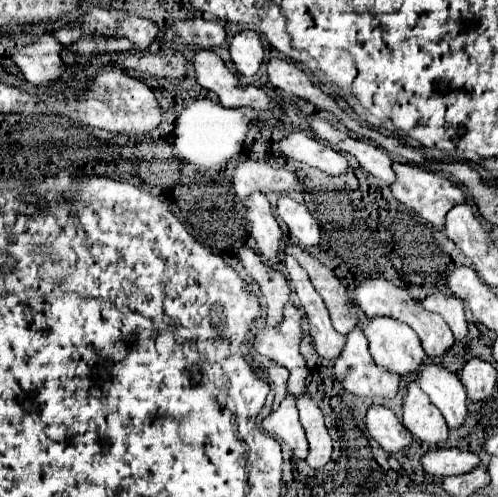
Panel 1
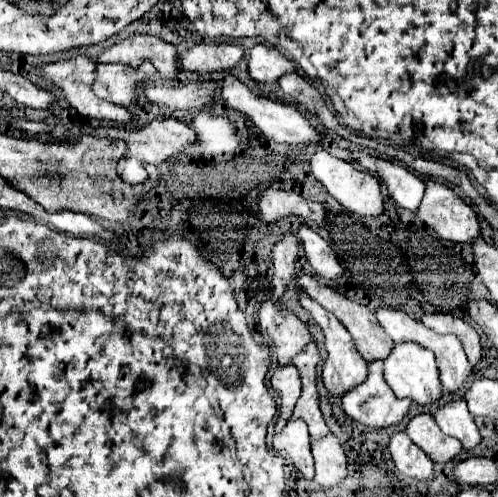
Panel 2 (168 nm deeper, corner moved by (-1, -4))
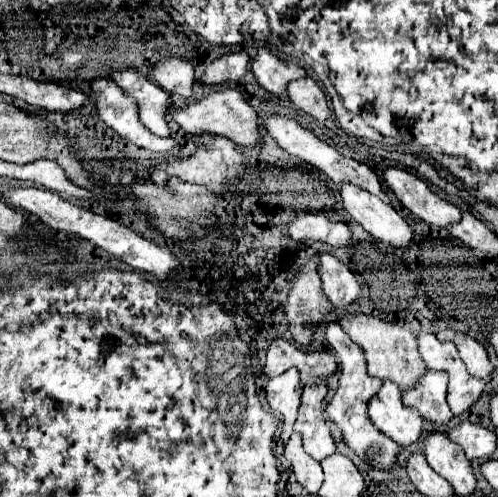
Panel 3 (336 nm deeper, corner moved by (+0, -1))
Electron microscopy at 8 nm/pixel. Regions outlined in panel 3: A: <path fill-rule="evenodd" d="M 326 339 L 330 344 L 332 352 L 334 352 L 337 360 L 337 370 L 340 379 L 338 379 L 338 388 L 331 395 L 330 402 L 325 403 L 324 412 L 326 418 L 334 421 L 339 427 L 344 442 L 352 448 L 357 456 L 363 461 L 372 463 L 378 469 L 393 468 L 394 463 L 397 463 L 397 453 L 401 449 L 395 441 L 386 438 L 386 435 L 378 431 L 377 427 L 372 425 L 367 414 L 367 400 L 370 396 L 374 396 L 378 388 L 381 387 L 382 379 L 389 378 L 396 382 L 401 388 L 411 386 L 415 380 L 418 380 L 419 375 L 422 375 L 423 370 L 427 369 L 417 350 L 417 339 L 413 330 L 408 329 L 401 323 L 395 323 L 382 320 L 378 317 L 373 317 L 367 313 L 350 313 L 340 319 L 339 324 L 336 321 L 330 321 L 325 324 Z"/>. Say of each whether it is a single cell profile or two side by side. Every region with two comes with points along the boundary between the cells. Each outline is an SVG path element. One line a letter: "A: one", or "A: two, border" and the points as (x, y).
A: two, border (339, 323), (339, 326), (362, 349), (368, 373), (380, 380)

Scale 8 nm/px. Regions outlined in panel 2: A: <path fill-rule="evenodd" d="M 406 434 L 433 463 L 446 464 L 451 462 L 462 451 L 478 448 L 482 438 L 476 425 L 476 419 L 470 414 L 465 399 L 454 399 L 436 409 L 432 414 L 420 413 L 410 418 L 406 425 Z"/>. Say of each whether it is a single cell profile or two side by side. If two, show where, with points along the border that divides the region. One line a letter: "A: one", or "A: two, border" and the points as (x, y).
A: two, border (432, 414), (436, 425), (444, 433), (454, 437), (464, 450)

